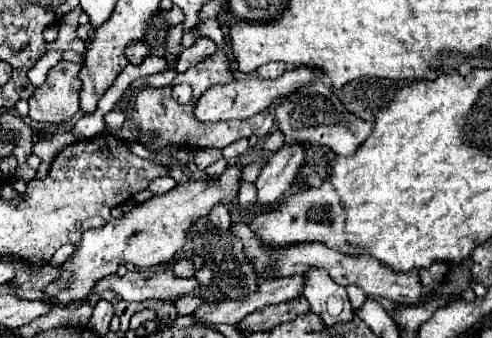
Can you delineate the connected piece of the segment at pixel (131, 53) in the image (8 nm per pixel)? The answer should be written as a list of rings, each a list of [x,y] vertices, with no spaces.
[[[134,41],[134,43],[130,43],[130,47],[126,47],[126,57],[128,57],[128,61],[134,63],[134,65],[142,63],[142,59],[144,59],[148,53],[150,53],[150,45],[148,45],[146,41]]]

